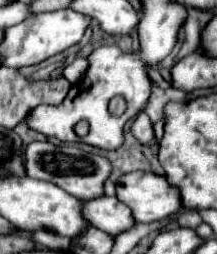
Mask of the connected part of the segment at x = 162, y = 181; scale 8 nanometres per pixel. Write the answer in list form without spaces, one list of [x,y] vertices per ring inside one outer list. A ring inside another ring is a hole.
[[[132,171],[116,183],[118,199],[126,203],[138,223],[160,221],[182,207],[180,189],[166,175],[152,171]]]

